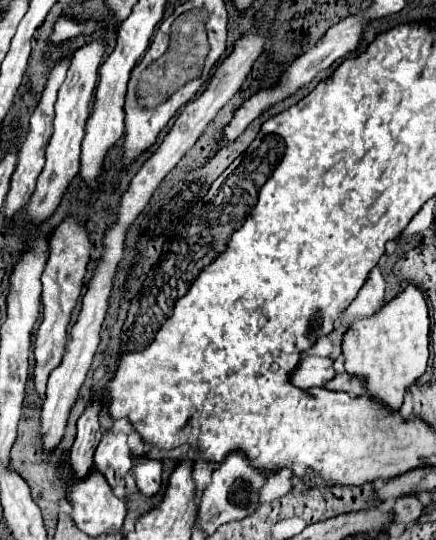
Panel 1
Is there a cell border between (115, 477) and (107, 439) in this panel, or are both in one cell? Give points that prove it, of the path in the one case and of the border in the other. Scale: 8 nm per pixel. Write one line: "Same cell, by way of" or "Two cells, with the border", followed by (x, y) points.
Same cell, by way of (122, 470), (120, 446)

